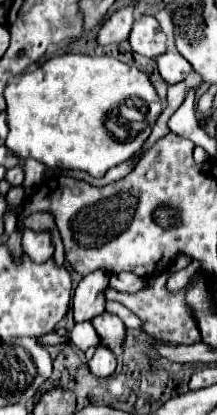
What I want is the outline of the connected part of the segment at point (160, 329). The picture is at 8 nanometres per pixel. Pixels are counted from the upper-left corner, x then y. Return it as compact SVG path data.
M162 272L160 276L152 276L148 290L128 294L128 292L116 292L114 288L108 286L104 296L106 296L106 300L116 300L116 302L124 304L126 308L130 308L142 320L142 330L158 342L192 344L192 342L200 340L198 326L196 326L196 322L194 322L194 318L192 318L192 314L190 314L190 310L186 308L186 302L184 302L184 290L180 290L176 294L168 294L164 284L166 284L166 272Z

